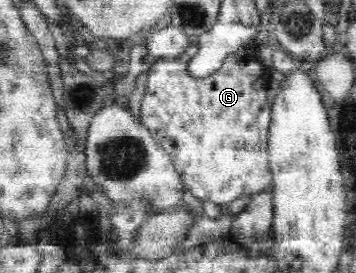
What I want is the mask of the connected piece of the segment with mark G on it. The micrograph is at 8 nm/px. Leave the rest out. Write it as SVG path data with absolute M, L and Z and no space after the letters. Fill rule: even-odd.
M246 45L231 52L221 68L209 76L195 76L190 72L190 62L198 54L195 51L191 49L190 54L185 52L178 59L156 59L150 66L140 116L143 124L170 153L191 194L203 203L229 206L233 200L261 193L272 185L267 148L271 116L270 102L266 97L268 74L257 61L255 49Z

